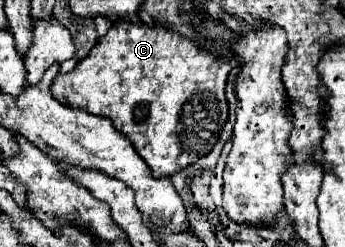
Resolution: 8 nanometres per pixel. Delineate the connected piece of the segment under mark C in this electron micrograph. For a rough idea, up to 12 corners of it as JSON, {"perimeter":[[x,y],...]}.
{"perimeter":[[120,19],[52,95],[158,179],[214,147],[236,59]]}

